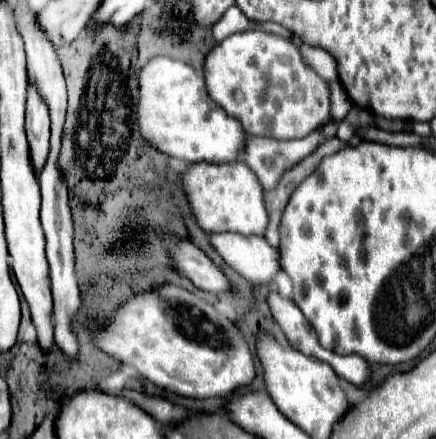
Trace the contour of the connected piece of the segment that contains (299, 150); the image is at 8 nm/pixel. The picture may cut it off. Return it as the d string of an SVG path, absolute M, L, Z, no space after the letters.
M328 124L322 130L314 130L312 134L308 134L302 140L274 140L274 138L258 138L258 136L250 136L244 144L244 162L248 164L248 168L256 174L260 186L264 190L272 190L278 184L278 178L290 170L292 166L296 166L306 154L314 152L314 148L318 148L318 142L322 142L322 138L330 138L336 134L336 124Z

